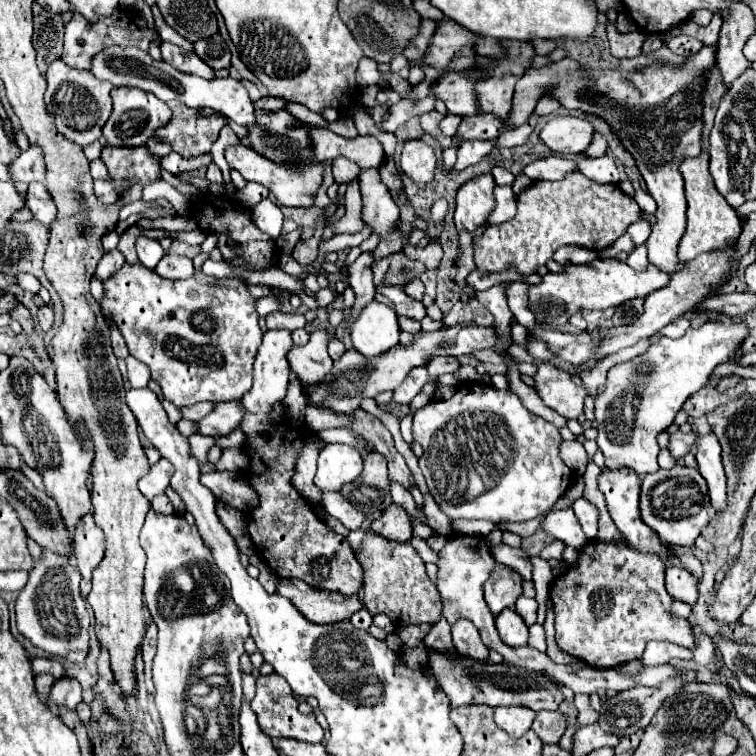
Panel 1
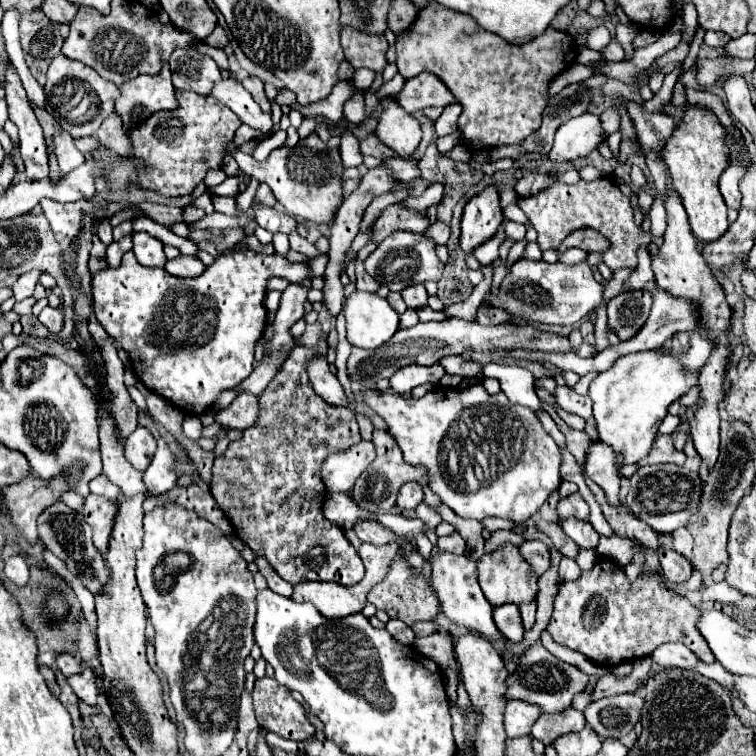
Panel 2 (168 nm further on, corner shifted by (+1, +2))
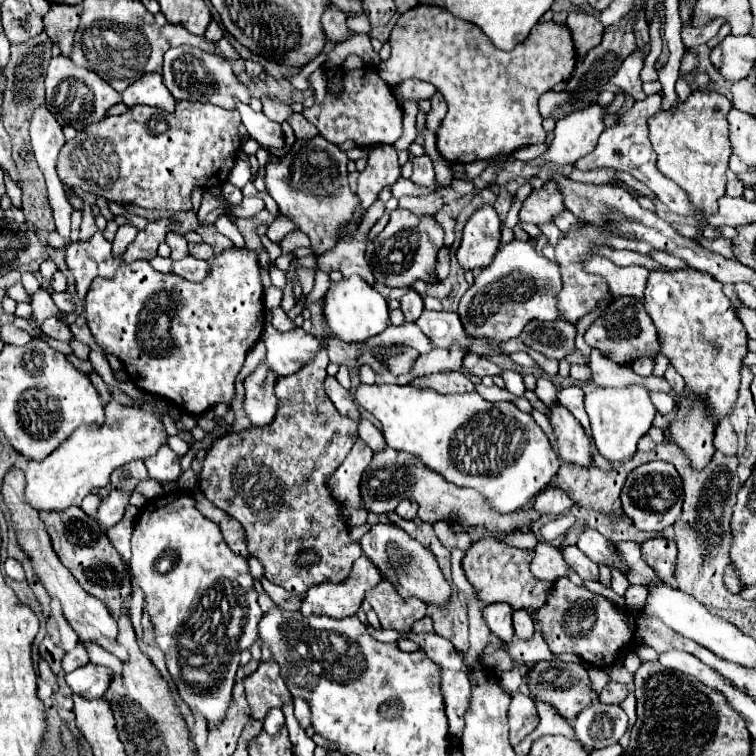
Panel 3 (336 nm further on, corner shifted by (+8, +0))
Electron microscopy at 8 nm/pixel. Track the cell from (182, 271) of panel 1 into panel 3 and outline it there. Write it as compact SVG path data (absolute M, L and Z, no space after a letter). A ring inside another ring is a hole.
M186 256L182 260L176 260L174 262L174 270L172 270L176 276L182 276L186 280L192 280L192 282L202 282L208 274L208 262L206 260L198 260L198 258L192 258L192 256Z

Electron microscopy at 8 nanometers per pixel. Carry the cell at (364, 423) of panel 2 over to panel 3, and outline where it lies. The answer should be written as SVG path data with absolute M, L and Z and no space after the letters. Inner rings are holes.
M361 417L358 425L359 437L373 450L374 453L383 450L387 444L381 431L369 420Z

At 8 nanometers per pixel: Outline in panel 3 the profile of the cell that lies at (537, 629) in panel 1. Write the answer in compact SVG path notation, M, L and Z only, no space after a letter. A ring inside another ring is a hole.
M562 660L536 662L532 668L528 668L526 678L528 678L530 696L534 700L542 700L542 702L550 704L566 720L574 720L576 714L584 706L590 706L596 700L596 694L590 688L586 668L582 664L576 664L576 662L562 662Z

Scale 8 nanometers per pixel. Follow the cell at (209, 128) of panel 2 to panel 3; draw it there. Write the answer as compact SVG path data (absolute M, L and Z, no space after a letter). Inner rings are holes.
M180 100L172 114L150 106L132 106L120 116L102 118L100 122L88 126L88 130L78 132L74 140L68 140L60 152L58 176L74 190L92 192L106 200L130 202L148 210L186 212L192 210L190 194L194 188L212 188L226 182L240 148L238 126L240 114L236 114L236 110L226 110L214 104Z

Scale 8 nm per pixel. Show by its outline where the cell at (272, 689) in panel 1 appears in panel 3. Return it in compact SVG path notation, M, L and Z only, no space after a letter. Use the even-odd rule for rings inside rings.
M272 660L262 662L254 674L246 676L244 688L254 720L264 720L270 708L282 708L292 700L292 694L280 678L280 668Z

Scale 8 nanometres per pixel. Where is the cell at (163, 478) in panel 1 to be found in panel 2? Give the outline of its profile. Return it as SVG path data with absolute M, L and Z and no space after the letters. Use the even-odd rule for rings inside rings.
M159 438L157 442L159 442L157 452L155 452L149 468L145 470L145 478L143 478L153 496L165 494L171 488L175 488L177 478L179 478L177 472L175 472L175 458L171 456L169 446L165 444L163 438Z

